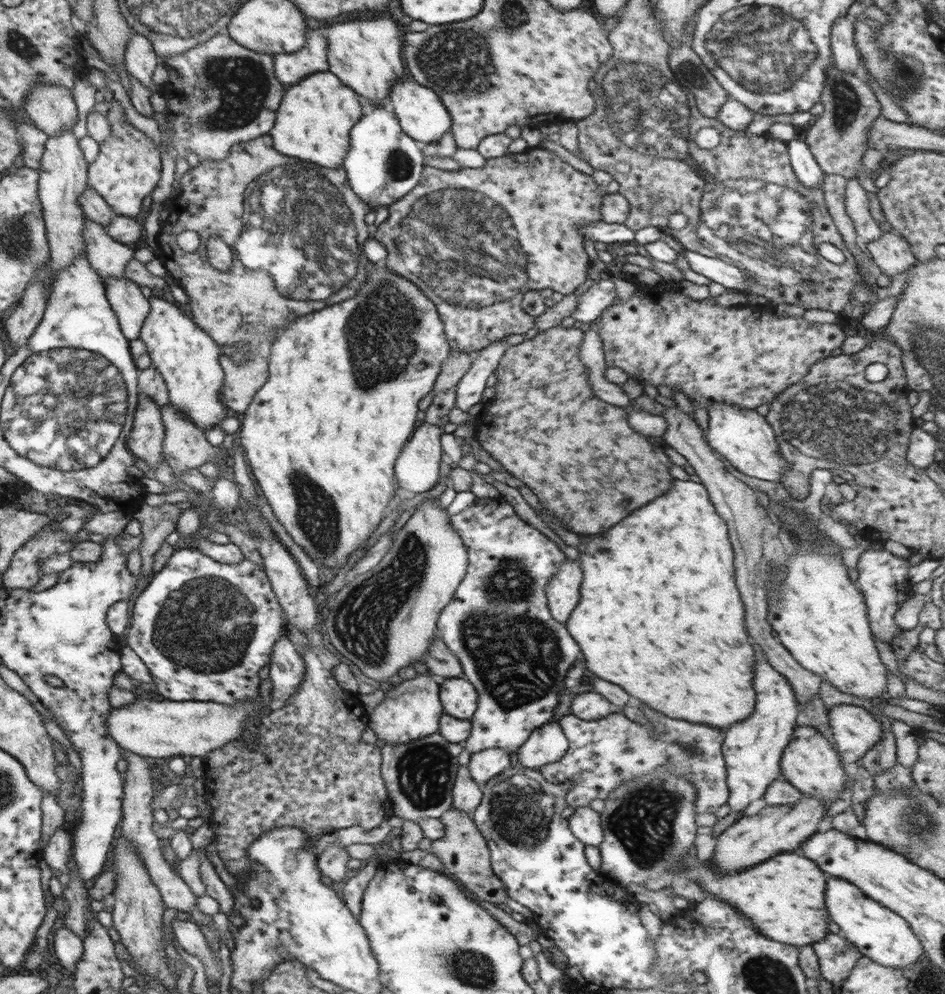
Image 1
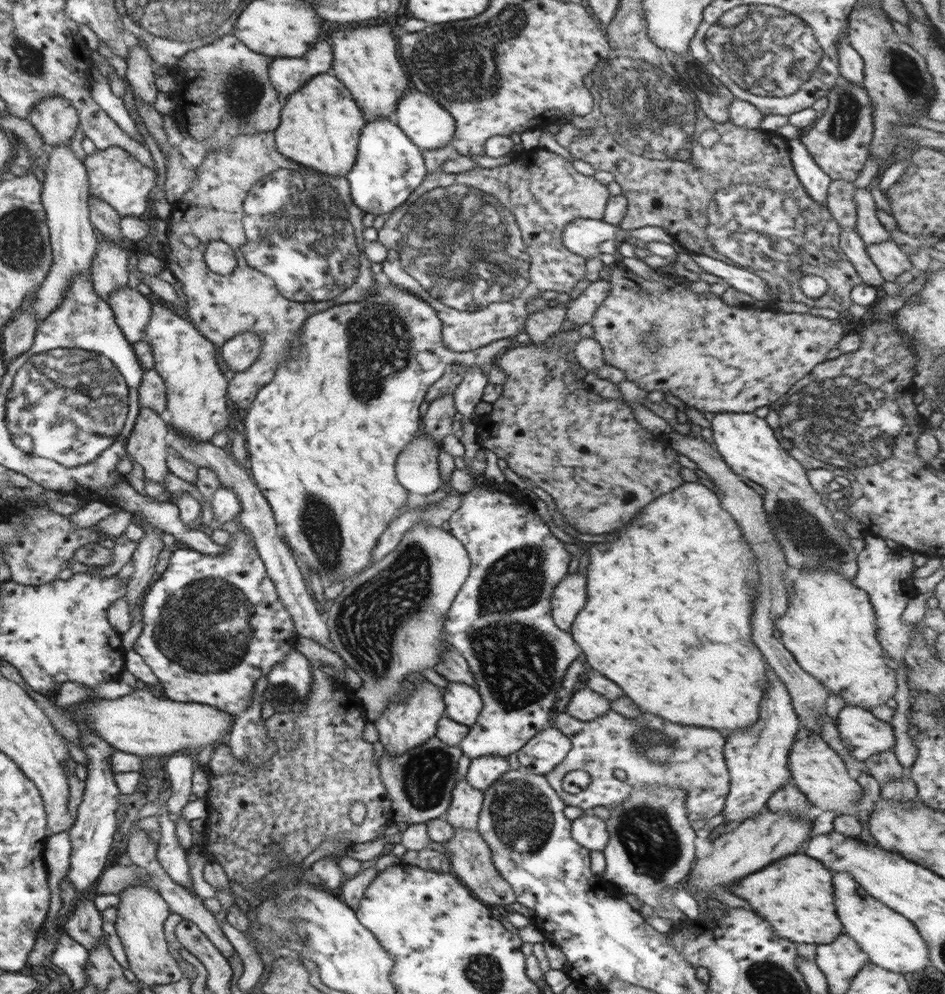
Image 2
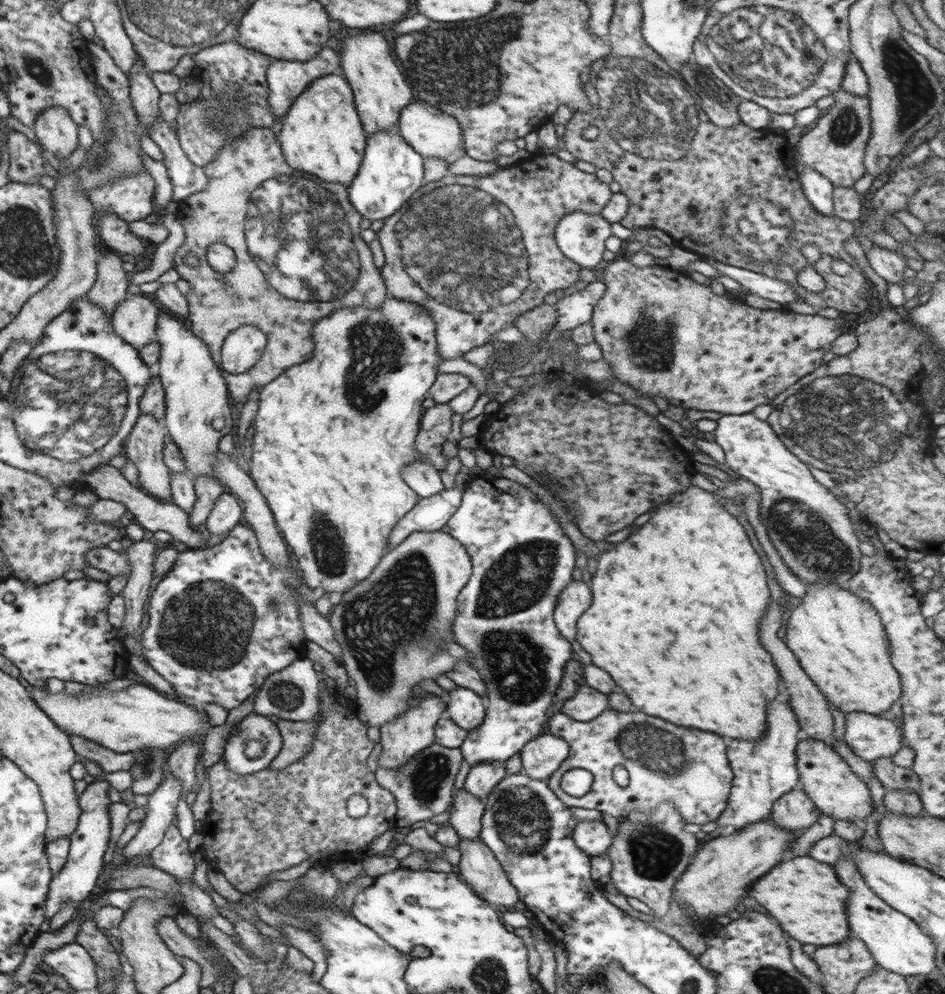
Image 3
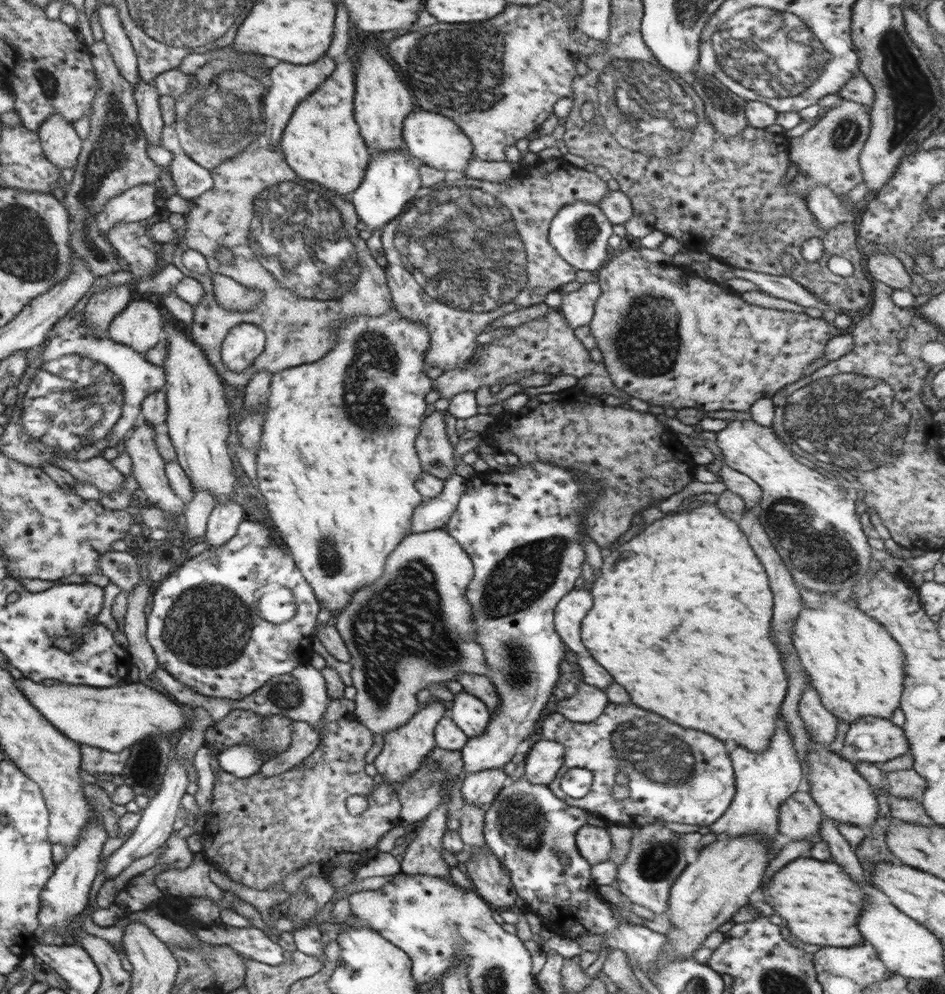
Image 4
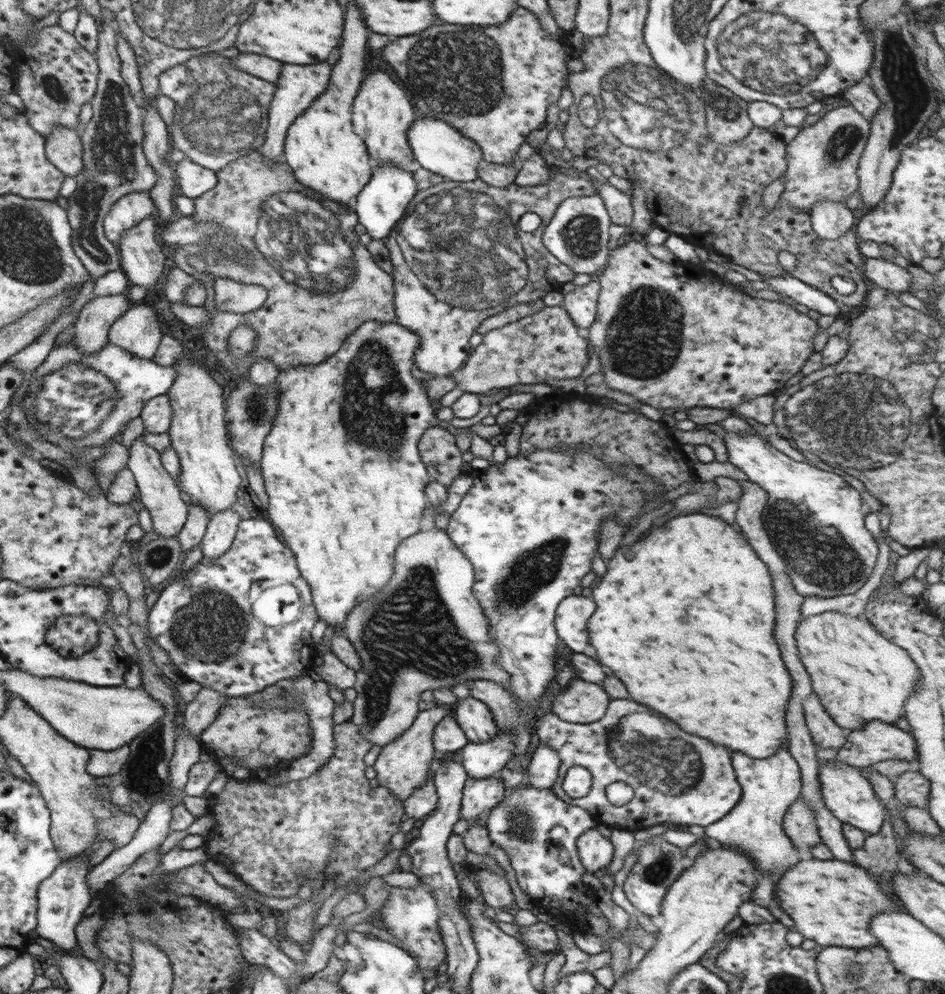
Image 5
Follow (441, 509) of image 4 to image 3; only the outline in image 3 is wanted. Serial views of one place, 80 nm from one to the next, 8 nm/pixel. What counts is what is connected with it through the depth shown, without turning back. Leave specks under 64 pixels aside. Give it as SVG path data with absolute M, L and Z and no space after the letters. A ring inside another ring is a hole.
M455 483L452 489L444 489L438 494L419 498L392 530L388 538L388 550L396 548L412 532L445 530L448 520L461 505L463 492L464 488L460 488Z

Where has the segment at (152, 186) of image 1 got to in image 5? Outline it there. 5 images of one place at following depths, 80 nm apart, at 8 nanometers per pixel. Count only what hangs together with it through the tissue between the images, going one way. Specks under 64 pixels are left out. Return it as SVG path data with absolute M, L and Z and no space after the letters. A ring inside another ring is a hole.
M132 192L122 196L110 207L103 220L105 237L118 244L124 231L132 230L141 220L156 213L150 192Z

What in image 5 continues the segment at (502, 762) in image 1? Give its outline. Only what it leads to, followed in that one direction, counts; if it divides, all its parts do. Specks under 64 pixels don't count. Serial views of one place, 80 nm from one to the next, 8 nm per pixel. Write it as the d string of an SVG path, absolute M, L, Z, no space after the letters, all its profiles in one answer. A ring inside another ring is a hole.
M468 777L463 788L461 816L468 822L476 820L482 812L496 807L505 796L502 778L488 777L473 779Z

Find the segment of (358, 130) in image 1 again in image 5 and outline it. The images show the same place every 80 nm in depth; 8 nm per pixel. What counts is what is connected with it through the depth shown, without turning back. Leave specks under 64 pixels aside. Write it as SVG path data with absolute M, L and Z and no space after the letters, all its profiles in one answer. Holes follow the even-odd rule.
M396 165L377 166L373 168L371 180L364 190L355 196L350 207L372 240L382 240L386 244L387 236L391 234L395 224L404 218L409 203L417 193L416 180L411 172L406 172Z

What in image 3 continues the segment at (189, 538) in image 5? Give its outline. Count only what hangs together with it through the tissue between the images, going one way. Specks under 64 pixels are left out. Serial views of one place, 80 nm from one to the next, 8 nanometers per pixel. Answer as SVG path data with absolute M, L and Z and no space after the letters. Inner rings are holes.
M200 475L195 479L196 500L192 512L188 514L191 528L203 531L208 515L214 506L215 500L222 493L226 492L226 487L222 486L216 479L206 475Z

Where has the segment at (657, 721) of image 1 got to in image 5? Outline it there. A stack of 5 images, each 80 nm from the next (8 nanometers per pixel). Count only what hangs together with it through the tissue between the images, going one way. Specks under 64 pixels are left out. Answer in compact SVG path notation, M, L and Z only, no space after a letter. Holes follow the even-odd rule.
M611 699L606 714L590 724L566 722L552 712L540 717L536 726L536 734L542 745L548 745L558 751L561 760L557 781L552 786L556 797L571 806L587 810L598 822L605 823L611 828L635 832L670 822L707 827L726 816L732 808L736 808L736 804L742 798L742 787L735 777L731 758L724 746L710 744L704 738L698 738L694 734L680 730L676 724L672 724L672 720L658 716L656 712L652 712L652 708L646 708L632 700ZM572 766L583 766L593 776L589 793L580 799L568 797L561 787L567 770ZM618 781L631 785L634 791L634 798L625 806L611 804L605 793L609 784Z

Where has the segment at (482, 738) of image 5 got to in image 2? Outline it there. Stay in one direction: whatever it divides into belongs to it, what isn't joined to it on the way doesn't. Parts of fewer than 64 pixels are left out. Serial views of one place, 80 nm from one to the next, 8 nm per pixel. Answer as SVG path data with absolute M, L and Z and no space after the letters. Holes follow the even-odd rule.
M448 681L442 693L445 715L471 727L483 707L483 700L477 689L463 682Z

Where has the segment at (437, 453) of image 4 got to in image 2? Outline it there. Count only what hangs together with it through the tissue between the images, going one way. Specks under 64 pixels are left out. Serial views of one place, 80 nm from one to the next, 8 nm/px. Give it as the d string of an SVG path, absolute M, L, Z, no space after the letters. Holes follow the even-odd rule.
M452 393L437 398L429 404L424 417L421 417L422 431L428 433L437 445L441 444L445 436L452 434L453 416L457 412L454 399Z

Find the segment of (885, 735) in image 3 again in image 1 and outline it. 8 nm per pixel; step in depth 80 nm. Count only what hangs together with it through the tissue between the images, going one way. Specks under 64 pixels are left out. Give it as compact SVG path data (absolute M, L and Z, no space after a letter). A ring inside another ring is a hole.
M838 704L828 711L829 727L835 740L835 749L841 758L841 764L858 762L872 748L883 735L881 724L869 713L857 705Z

